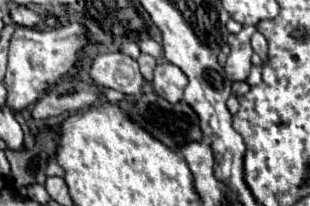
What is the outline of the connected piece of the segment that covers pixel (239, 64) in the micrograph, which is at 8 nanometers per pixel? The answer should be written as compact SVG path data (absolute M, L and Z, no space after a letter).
M243 26L238 35L228 37L228 45L232 51L226 61L226 73L232 81L246 81L246 77L250 75L250 67L252 67L250 59L254 53L250 38L256 30L256 26Z

